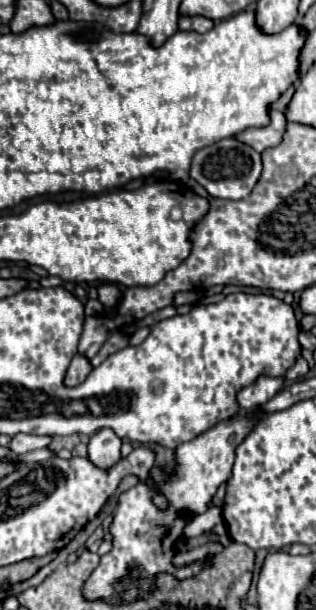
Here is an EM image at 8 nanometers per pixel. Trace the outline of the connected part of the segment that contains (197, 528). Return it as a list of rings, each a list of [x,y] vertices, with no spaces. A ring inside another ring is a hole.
[[[212,505],[202,515],[196,515],[194,519],[190,519],[190,523],[182,529],[182,537],[186,537],[186,539],[198,537],[206,531],[212,531],[218,523],[222,523],[222,509]]]

